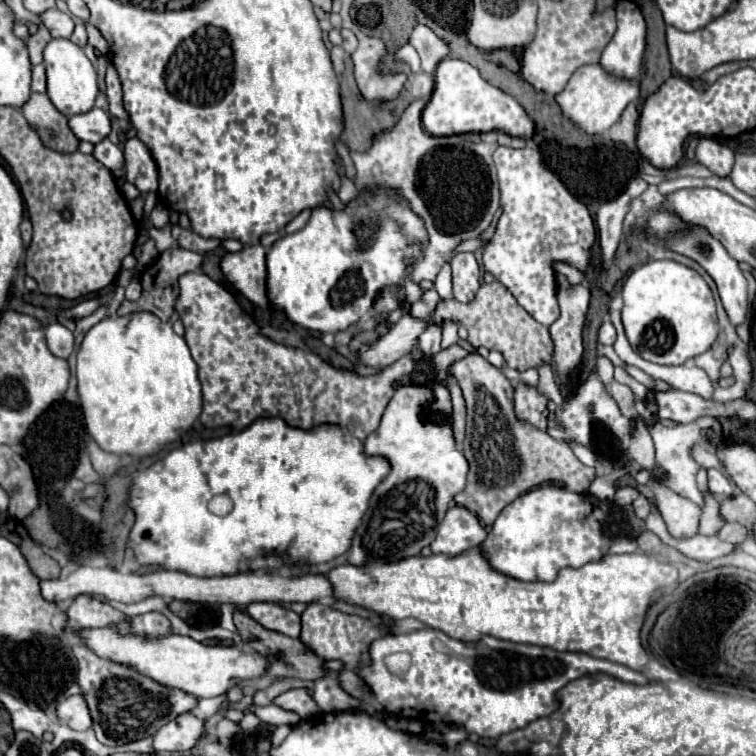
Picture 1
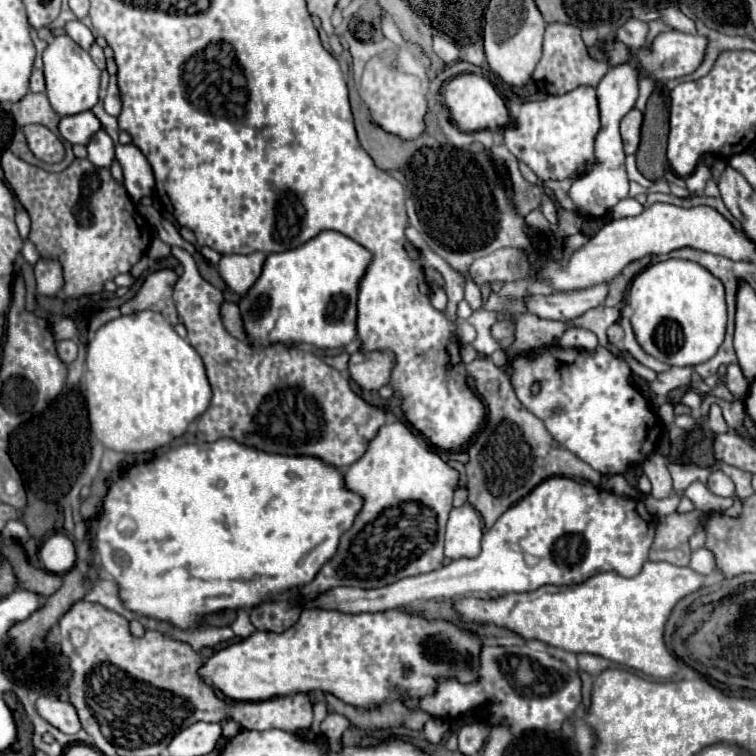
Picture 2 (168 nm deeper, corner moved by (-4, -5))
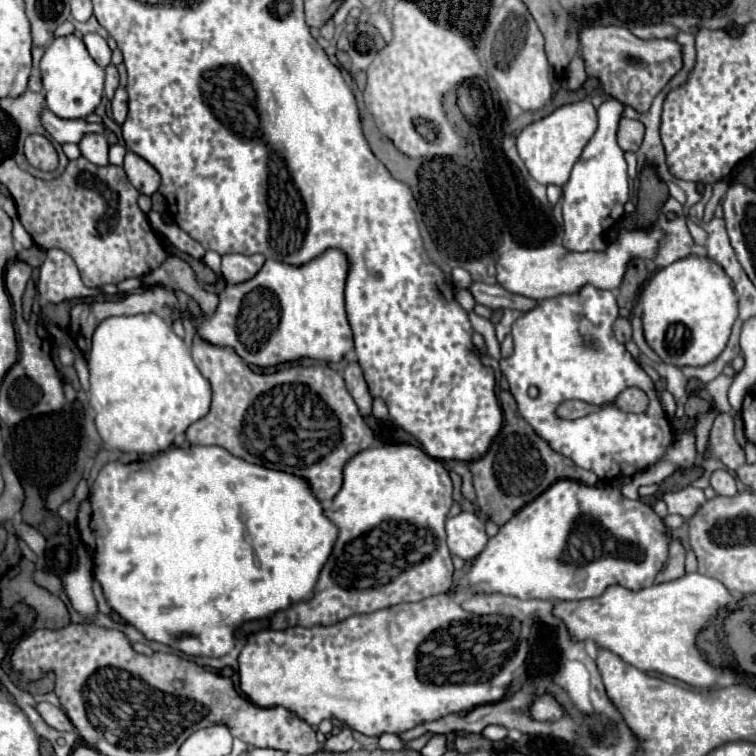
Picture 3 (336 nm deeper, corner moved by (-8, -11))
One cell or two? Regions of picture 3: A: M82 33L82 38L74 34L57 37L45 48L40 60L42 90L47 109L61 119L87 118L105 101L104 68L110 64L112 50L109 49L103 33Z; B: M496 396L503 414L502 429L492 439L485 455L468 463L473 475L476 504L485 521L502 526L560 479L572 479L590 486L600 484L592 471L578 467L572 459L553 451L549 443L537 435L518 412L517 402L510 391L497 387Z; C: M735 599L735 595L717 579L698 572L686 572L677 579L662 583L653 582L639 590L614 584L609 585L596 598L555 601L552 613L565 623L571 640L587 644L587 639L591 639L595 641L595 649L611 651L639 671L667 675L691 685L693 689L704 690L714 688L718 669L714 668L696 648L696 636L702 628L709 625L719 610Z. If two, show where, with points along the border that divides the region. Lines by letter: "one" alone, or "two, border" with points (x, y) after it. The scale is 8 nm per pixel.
A: two, border (82, 38), (82, 43), (88, 54), (103, 68)
B: one
C: one

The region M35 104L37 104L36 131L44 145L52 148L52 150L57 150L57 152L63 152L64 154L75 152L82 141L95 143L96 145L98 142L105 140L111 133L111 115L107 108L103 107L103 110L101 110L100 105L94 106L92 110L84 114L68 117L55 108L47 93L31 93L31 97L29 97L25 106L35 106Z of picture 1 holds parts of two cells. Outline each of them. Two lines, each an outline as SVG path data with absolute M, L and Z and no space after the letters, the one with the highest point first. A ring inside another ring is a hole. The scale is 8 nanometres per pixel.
M31 93L25 106L37 104L37 133L44 145L69 154L78 150L81 140L74 136L69 126L68 116L55 108L47 93Z
M94 106L89 112L68 117L74 136L84 142L95 143L105 140L111 133L112 119L107 108Z

